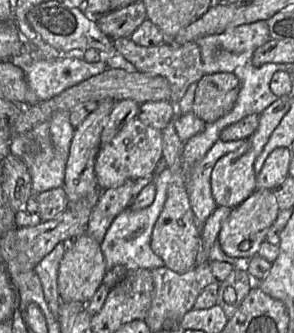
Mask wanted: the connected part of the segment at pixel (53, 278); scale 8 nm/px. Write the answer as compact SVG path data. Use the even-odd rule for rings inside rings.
M60 242L34 268L40 279L44 298L51 312L58 317L61 300L58 293L58 270L69 242Z

